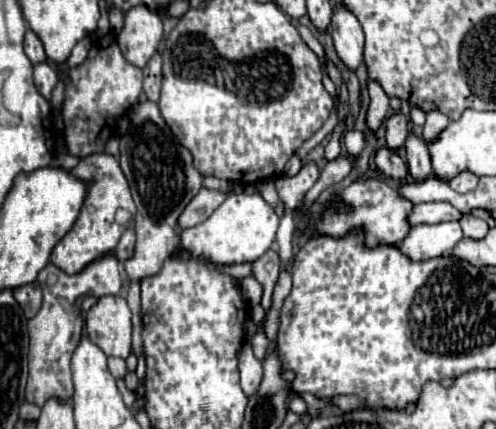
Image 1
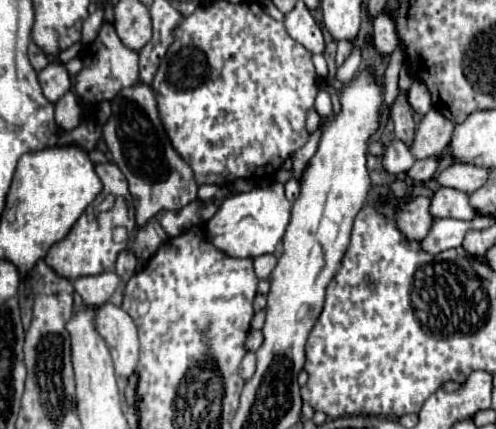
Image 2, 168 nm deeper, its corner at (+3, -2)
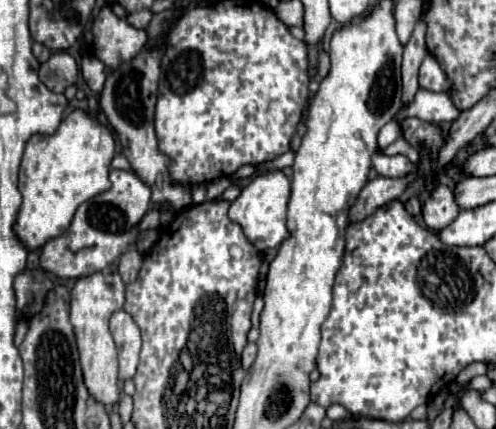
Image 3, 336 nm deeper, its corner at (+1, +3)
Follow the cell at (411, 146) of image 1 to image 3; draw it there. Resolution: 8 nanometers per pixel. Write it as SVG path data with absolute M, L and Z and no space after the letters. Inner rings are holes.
M419 19L417 27L415 27L405 51L403 51L403 63L401 63L401 79L403 79L401 101L403 101L403 105L409 105L413 101L413 97L415 97L415 93L419 91L417 71L419 71L419 65L421 65L425 55L427 55L425 23Z

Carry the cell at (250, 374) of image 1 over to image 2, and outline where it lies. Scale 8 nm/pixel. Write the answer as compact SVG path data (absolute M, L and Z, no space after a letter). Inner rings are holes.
M247 352L245 358L241 360L241 376L245 380L249 380L253 376L253 372L255 372L255 352Z

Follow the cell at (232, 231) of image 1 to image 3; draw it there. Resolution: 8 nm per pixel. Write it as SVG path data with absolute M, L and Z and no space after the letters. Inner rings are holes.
M267 171L255 177L249 185L241 189L241 195L229 207L229 219L239 223L245 237L259 249L265 251L269 247L279 247L283 239L289 237L287 231L287 203L289 203L289 179L283 171Z

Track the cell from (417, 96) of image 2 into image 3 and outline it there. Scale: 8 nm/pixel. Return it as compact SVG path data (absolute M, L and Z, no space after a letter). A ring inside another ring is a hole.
M427 55L419 67L419 87L427 91L447 91L449 89L447 75L443 73L439 63L431 55Z

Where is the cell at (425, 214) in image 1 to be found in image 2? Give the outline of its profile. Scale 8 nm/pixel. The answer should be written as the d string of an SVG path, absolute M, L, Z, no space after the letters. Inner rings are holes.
M439 188L431 200L431 214L437 218L471 220L477 212L469 204L469 194L455 188Z

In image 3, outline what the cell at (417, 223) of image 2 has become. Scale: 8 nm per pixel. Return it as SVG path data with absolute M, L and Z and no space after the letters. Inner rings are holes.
M437 185L427 201L423 203L423 221L431 231L441 231L447 227L459 213L453 191L445 185Z

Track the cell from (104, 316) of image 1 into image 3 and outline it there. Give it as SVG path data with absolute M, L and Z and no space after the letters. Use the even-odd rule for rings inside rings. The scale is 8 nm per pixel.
M117 311L109 319L109 329L119 351L119 379L131 379L137 371L141 351L139 327L129 313Z

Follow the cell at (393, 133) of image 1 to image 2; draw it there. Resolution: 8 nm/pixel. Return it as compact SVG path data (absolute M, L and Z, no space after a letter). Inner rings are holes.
M393 140L389 142L385 156L383 156L383 170L393 174L393 176L403 176L411 166L413 166L415 158L411 156L411 152L407 150L407 146L401 140Z

